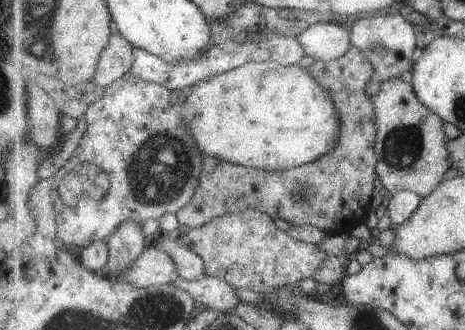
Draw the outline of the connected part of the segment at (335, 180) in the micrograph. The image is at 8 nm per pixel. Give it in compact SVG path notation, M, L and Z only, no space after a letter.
M354 46L346 55L339 59L326 62L316 61L308 69L331 92L331 97L337 106L341 116L341 136L337 137L337 145L334 151L327 153L314 162L302 167L288 169L287 171L265 171L253 169L223 161L218 157L209 156L203 164L203 172L199 178L199 188L180 212L177 212L180 226L189 229L204 226L210 220L228 213L239 213L245 209L261 209L271 211L289 222L291 225L304 225L305 227L319 228L332 235L336 233L349 233L358 224L364 223L374 188L377 189L377 162L378 154L375 151L375 140L379 132L376 120L375 104L366 96L366 84L376 78L375 66L367 59L365 54Z

